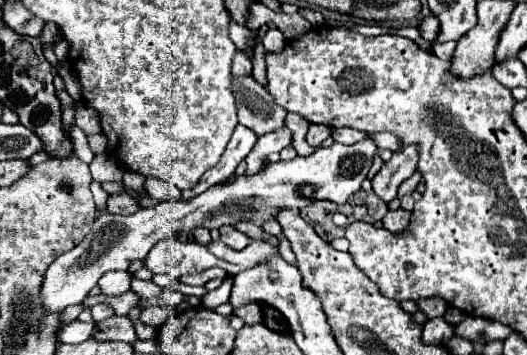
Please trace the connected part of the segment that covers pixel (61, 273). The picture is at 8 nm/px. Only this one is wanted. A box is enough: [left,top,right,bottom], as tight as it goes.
[40,139,378,315]

